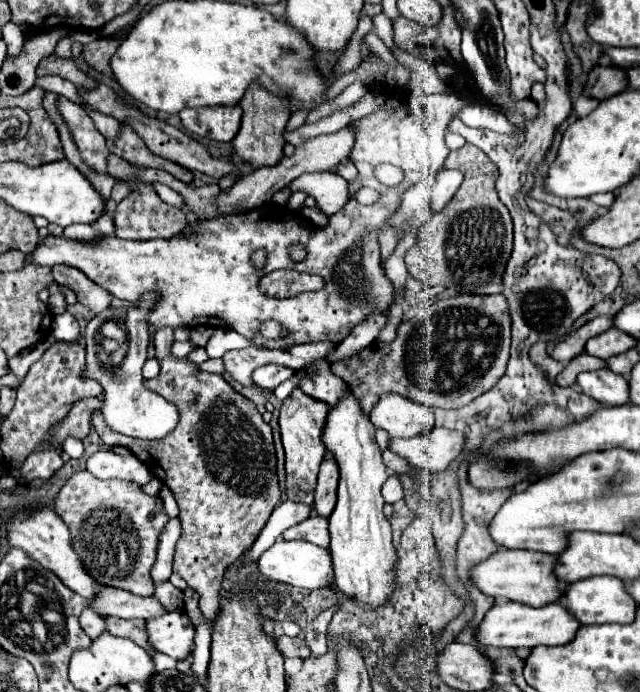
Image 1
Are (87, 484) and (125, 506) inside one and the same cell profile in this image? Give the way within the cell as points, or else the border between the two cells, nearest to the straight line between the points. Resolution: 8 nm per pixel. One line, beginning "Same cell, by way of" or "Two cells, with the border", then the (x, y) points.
Same cell, by way of (104, 499)

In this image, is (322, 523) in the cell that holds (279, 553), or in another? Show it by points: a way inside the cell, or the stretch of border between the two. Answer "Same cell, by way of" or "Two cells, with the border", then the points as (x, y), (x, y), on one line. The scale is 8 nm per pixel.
Two cells, with the border (281, 539), (287, 541), (305, 540), (308, 542), (312, 542), (312, 544), (316, 544), (316, 546), (321, 546), (322, 548), (329, 548)

